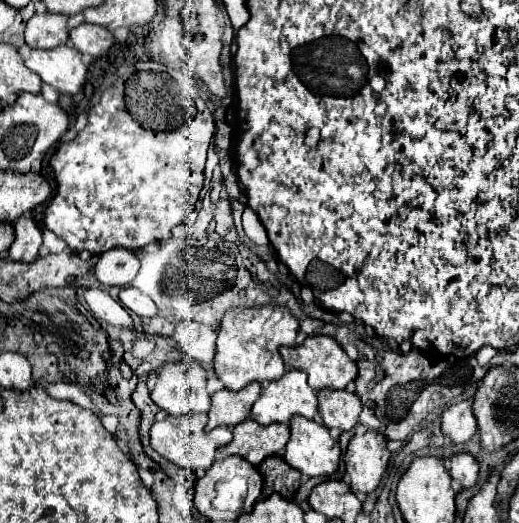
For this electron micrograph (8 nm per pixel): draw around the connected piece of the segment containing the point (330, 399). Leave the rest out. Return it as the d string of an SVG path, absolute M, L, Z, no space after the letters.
M320 390L318 392L318 414L326 428L352 430L358 424L362 402L356 394L346 390Z

